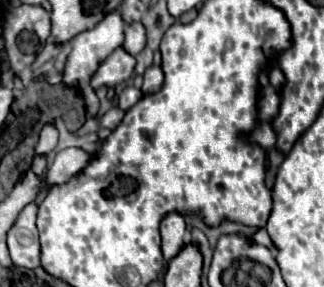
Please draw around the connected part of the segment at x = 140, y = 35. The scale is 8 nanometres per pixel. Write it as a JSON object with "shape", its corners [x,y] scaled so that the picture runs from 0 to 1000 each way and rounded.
{"shape":[[[410,77],[386,98],[386,139],[380,139],[380,174],[398,181],[404,195],[429,188],[448,167],[448,98],[435,77]]]}

